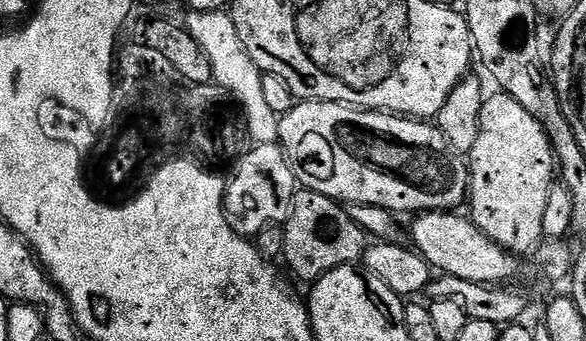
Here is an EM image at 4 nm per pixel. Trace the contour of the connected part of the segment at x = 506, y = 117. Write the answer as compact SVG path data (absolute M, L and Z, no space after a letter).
M501 92L487 97L480 112L480 136L468 155L470 168L469 217L497 246L511 255L526 254L543 241L542 221L550 188L556 182L556 159L546 130L512 96Z

